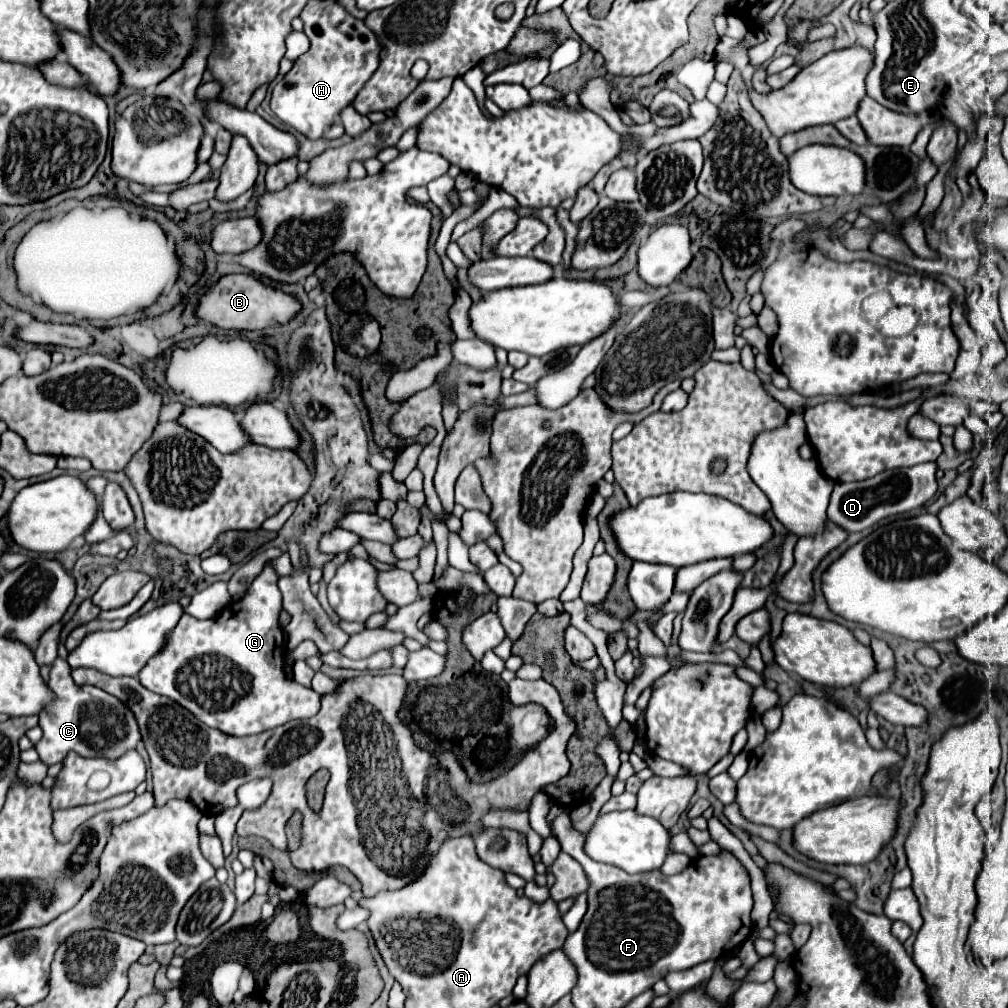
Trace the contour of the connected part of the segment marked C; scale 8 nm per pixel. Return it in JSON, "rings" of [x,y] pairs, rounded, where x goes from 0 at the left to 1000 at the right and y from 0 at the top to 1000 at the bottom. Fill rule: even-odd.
{"rings":[[[57,653],[53,657],[49,681],[57,688],[57,694],[53,702],[41,706],[39,720],[43,722],[43,732],[35,738],[35,744],[45,758],[51,760],[63,756],[68,746],[76,746],[82,752],[114,754],[128,744],[134,744],[140,736],[140,724],[134,708],[120,694],[110,688],[104,688],[96,681],[76,681],[64,655]]]}

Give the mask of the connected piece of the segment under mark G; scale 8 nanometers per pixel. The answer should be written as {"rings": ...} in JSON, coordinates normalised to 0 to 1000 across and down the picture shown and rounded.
{"rings":[[[265,558],[255,575],[251,575],[251,579],[247,581],[245,589],[239,595],[229,597],[215,613],[195,615],[188,609],[182,609],[176,625],[172,627],[172,631],[168,631],[164,647],[148,655],[148,659],[138,669],[138,677],[150,687],[178,696],[205,720],[217,722],[219,726],[229,730],[257,728],[261,724],[275,722],[287,714],[311,710],[316,702],[316,688],[311,683],[305,683],[293,675],[285,675],[281,667],[283,629],[277,619],[277,609],[281,601],[275,575],[275,565]]]}

